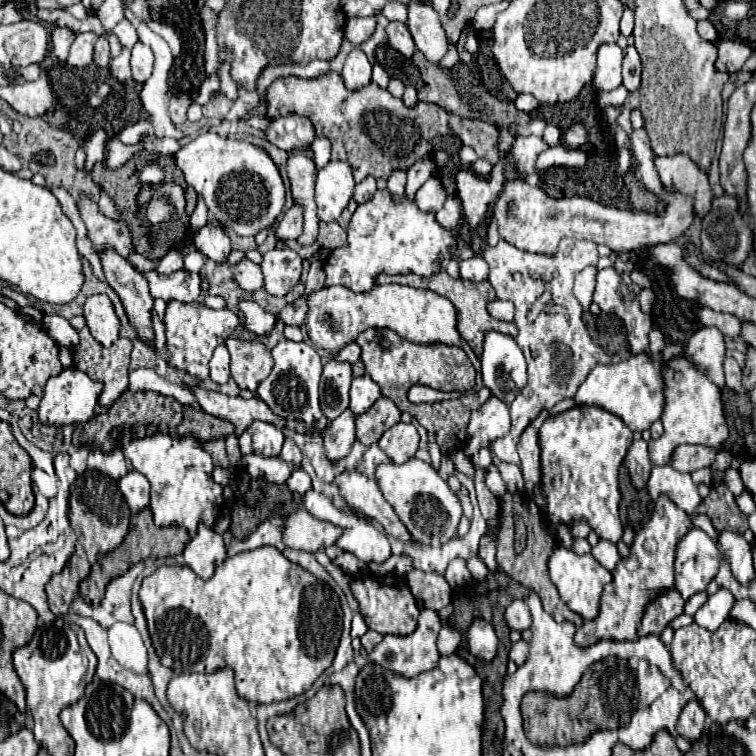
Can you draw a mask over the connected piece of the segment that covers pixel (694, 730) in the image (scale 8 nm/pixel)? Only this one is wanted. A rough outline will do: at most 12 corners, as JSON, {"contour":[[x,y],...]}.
{"contour":[[696,699],[678,717],[678,735],[696,741],[704,729],[706,711]]}

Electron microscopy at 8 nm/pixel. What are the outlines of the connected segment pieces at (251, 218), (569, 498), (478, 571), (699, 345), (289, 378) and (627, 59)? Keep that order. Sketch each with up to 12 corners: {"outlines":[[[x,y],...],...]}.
{"outlines":[[[202,133],[174,159],[238,235],[270,227],[286,191],[252,143]],[[594,405],[540,427],[548,519],[620,541],[632,431]],[[476,557],[468,559],[468,569],[480,581],[488,577],[488,567]],[[702,327],[684,355],[722,389],[724,335]],[[280,341],[258,397],[286,421],[322,419],[320,355]],[[634,45],[623,50],[622,85],[640,89],[640,55]]]}

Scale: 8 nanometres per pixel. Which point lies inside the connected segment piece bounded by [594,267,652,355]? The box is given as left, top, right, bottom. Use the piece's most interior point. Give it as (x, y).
(615, 292)

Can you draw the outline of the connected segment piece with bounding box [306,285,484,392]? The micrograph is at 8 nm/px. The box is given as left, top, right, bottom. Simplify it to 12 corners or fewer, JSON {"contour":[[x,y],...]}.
{"contour":[[342,285],[310,293],[306,329],[336,353],[368,327],[414,343],[462,347],[480,360],[456,329],[454,305],[434,291]]}

